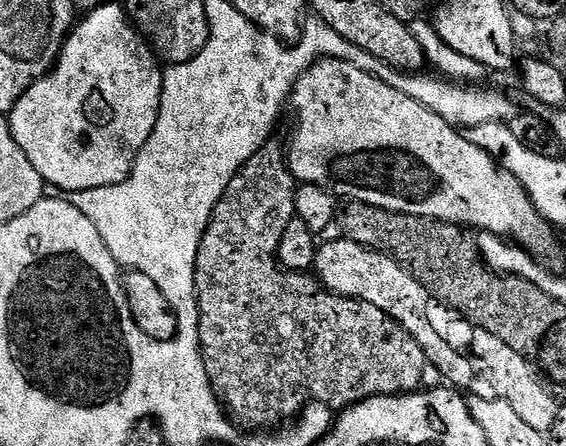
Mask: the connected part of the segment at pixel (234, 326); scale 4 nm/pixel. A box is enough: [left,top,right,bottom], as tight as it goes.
[197,141,429,429]

